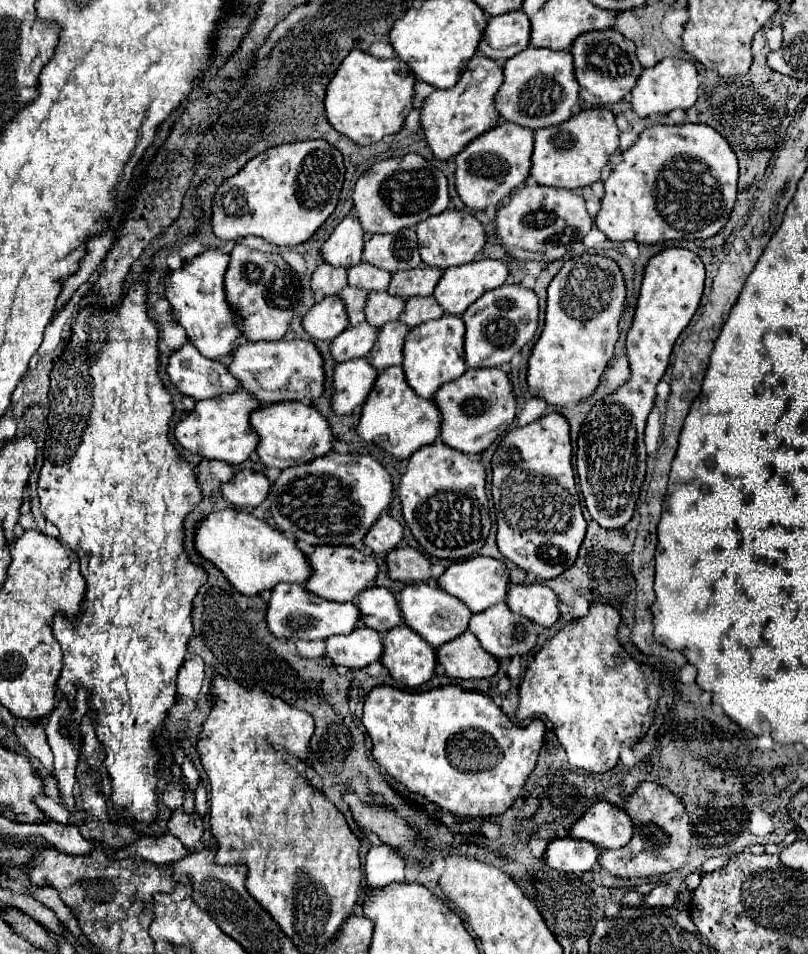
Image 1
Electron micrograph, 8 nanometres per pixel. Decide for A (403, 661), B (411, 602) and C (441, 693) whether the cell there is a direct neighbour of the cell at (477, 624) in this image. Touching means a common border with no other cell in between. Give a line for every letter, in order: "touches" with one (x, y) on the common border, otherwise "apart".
A: apart
B: touches (468, 621)
C: apart

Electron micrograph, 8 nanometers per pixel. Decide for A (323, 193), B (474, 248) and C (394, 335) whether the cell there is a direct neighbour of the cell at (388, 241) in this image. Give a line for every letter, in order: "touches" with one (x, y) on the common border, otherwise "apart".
A: apart
B: touches (417, 246)
C: apart

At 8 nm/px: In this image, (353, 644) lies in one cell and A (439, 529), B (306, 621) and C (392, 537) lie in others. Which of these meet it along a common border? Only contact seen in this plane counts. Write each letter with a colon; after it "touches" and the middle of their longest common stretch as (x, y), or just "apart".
A: apart
B: touches (343, 634)
C: apart

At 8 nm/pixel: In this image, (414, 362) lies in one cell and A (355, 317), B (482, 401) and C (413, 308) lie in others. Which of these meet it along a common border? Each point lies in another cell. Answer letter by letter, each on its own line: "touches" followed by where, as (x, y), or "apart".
A: apart
B: touches (450, 380)
C: touches (428, 320)

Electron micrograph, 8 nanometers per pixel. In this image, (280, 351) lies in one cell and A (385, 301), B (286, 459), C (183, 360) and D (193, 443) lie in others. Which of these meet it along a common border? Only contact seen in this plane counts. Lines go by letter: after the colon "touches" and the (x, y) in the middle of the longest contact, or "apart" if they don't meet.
A: apart
B: touches (289, 400)
C: touches (233, 375)
D: touches (252, 395)

